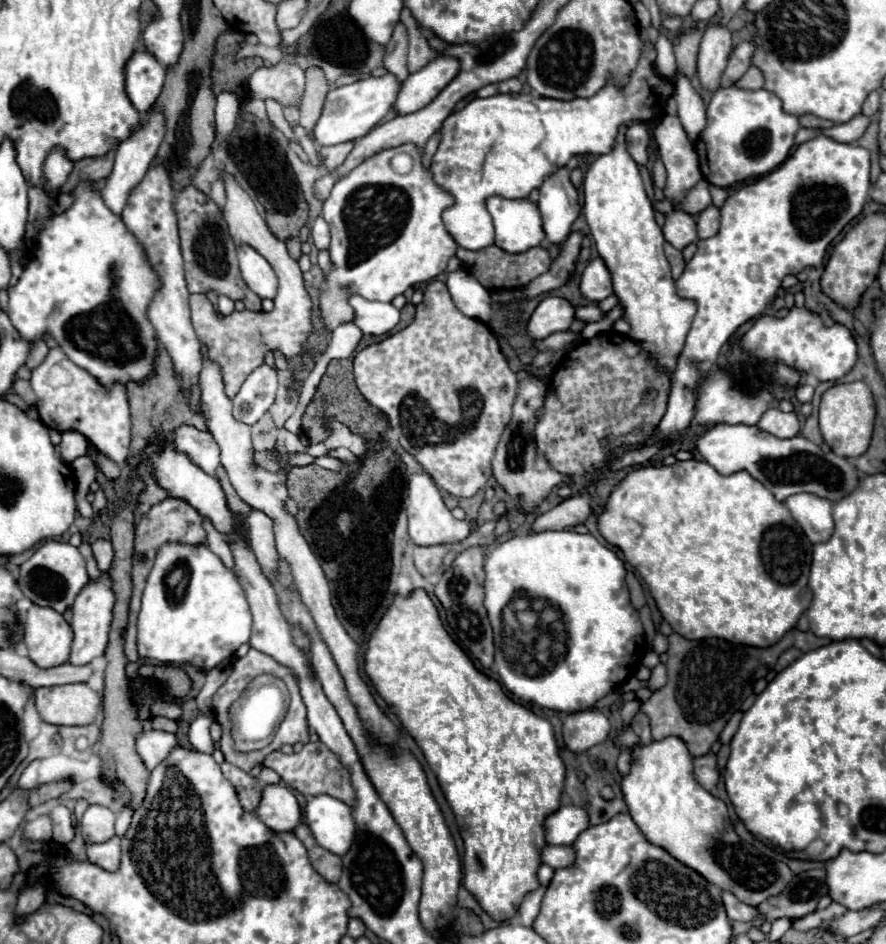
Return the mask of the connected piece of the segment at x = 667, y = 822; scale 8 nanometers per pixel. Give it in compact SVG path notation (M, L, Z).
M666 736L646 746L634 744L630 754L630 772L622 776L620 786L630 816L652 844L666 848L676 860L682 860L722 890L730 890L748 906L782 892L792 878L792 870L784 862L760 854L734 832L726 804L696 782L692 756L680 738Z

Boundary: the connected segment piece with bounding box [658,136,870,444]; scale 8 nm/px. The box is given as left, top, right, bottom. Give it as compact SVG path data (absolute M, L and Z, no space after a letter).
M816 136L814 140L800 144L788 156L788 160L770 174L730 192L724 208L720 210L722 222L718 234L708 240L698 240L698 250L694 258L686 264L684 274L676 280L678 296L696 302L696 314L672 376L668 412L658 426L660 440L664 444L678 438L690 426L696 406L694 392L698 390L702 378L708 376L708 372L714 368L720 348L746 320L762 314L762 310L774 300L784 276L798 274L800 270L810 266L818 268L822 264L828 244L842 232L842 228L850 220L854 220L862 212L864 202L868 200L868 186L870 152L866 148L834 142L826 136Z

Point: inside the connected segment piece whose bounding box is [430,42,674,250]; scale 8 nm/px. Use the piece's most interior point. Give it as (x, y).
(505, 145)

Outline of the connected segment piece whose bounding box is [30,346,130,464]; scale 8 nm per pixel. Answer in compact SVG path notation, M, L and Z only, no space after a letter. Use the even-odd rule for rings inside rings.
M52 348L44 362L32 370L32 390L38 396L36 410L40 420L58 432L76 430L84 434L102 454L118 464L124 464L130 446L130 408L126 400L126 388L118 384L110 392L102 392L98 382L82 368L78 368L62 348Z

